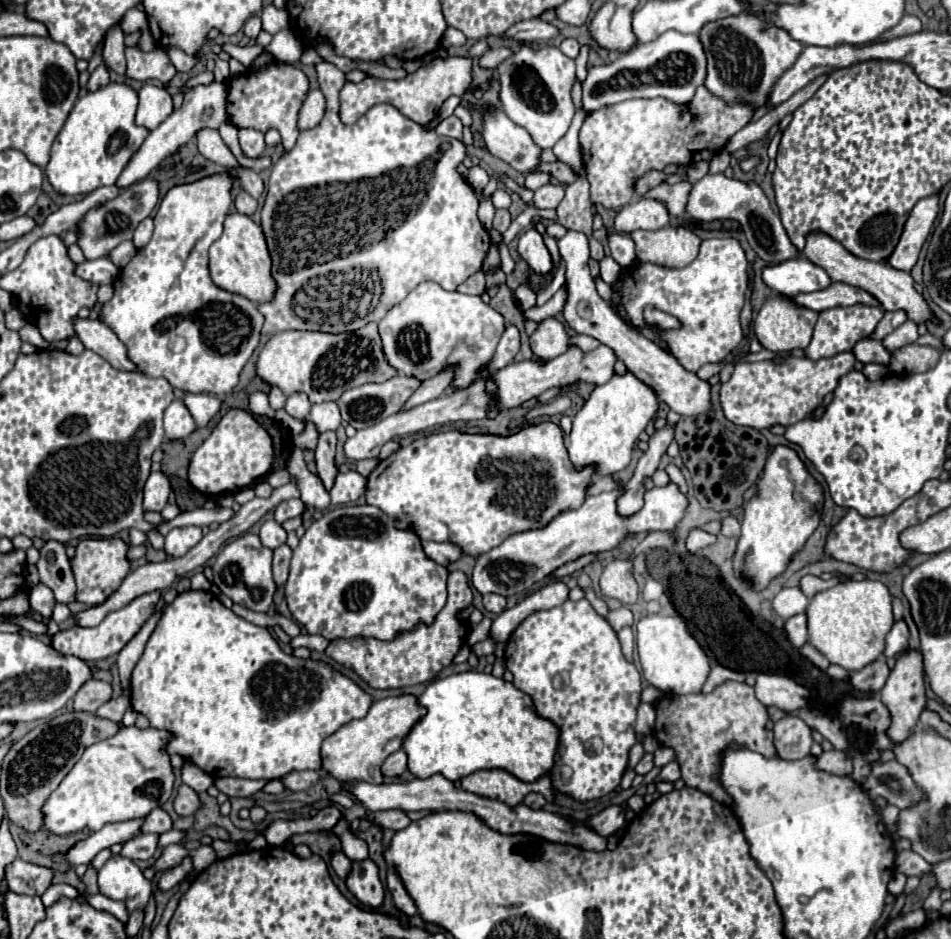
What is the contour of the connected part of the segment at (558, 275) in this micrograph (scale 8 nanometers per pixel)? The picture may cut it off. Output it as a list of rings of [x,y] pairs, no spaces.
[[[560,264],[554,272],[552,283],[540,294],[537,295],[536,305],[542,306],[565,284],[564,264]]]

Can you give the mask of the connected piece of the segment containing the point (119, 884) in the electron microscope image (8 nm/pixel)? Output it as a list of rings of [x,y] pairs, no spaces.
[[[118,852],[98,870],[100,892],[112,900],[130,900],[138,896],[138,908],[144,908],[152,894],[150,880],[144,878],[142,870],[132,862],[124,860]]]

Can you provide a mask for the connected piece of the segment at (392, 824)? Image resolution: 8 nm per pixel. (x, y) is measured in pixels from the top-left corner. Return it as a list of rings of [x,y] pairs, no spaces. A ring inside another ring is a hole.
[[[386,810],[386,812],[370,812],[368,814],[370,822],[382,826],[382,828],[392,828],[392,830],[404,830],[410,826],[410,818],[406,816],[404,810]]]

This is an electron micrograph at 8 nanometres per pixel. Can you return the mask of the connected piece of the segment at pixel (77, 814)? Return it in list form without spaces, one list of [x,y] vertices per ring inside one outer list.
[[[120,728],[112,738],[86,748],[62,784],[44,804],[44,828],[52,834],[68,834],[82,828],[100,830],[108,822],[126,822],[144,818],[156,806],[162,806],[174,788],[174,772],[168,750],[168,730]]]

